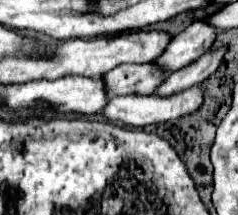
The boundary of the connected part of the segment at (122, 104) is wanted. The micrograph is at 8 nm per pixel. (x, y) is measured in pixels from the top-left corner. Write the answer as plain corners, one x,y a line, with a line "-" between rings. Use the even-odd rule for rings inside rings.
195,85
191,89
185,89
181,93
169,95
169,97
159,97
159,95
125,95
125,97
111,97
107,107
101,111
109,121
121,123
127,127
145,127
153,123
165,123
165,121
175,121
183,115
191,115
199,111
203,105
203,85

